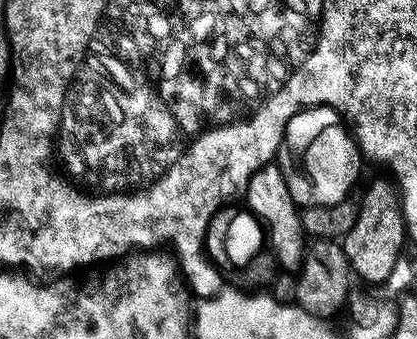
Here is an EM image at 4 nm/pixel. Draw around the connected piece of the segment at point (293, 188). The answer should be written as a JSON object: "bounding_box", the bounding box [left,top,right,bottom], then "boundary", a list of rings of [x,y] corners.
{"bounding_box":[278,106,360,207],"boundary":[[[311,106],[286,124],[278,165],[297,207],[338,204],[349,197],[353,193],[352,185],[360,178],[360,162],[360,147],[335,106]]]}

